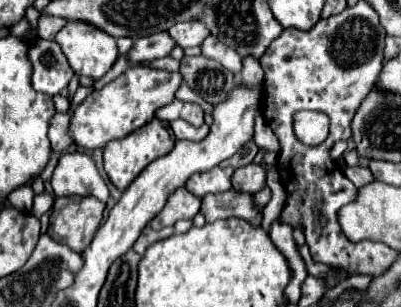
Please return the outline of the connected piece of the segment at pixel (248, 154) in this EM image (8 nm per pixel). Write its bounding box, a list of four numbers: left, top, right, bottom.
[221,141,259,169]

